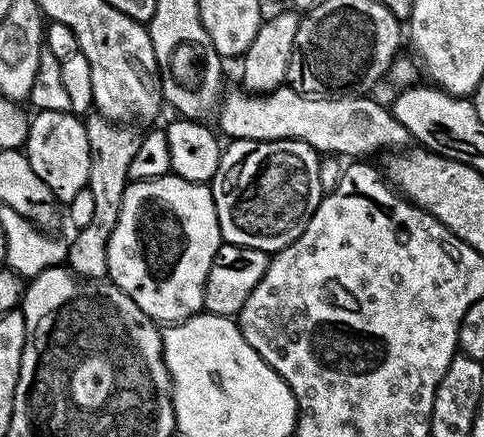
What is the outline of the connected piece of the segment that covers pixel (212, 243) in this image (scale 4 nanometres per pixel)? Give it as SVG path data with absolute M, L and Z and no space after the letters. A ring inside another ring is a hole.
M161 174L150 180L135 181L123 196L117 224L114 226L113 232L106 243L106 249L108 249L106 272L113 285L136 284L136 276L140 276L142 264L136 258L142 255L142 246L136 244L136 236L142 232L144 214L152 212L150 206L140 206L140 200L144 196L148 196L148 192L152 196L164 200L168 206L172 206L180 214L178 220L176 220L178 244L172 250L172 254L178 258L178 268L170 277L172 280L180 280L180 276L184 276L184 272L188 272L188 268L192 268L192 264L200 264L200 268L204 268L204 264L213 264L217 257L217 252L222 247L219 218L215 210L212 189L208 184L195 184L175 174ZM124 260L128 260L128 264L124 264ZM124 268L128 268L128 272L124 272Z

